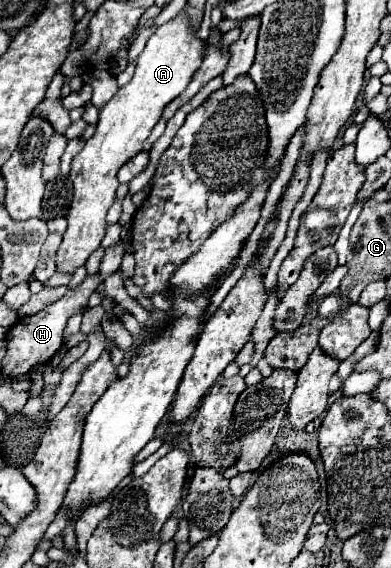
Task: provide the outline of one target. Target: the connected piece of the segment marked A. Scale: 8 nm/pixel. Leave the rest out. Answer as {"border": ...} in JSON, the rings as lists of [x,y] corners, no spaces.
{"border":[[[175,16],[149,38],[145,50],[137,58],[135,76],[127,86],[119,88],[117,94],[101,110],[95,134],[87,140],[85,148],[73,158],[71,164],[69,178],[73,180],[73,202],[67,214],[69,224],[55,258],[57,272],[73,274],[77,268],[85,266],[89,256],[101,246],[107,230],[105,216],[115,202],[119,186],[119,168],[139,150],[143,150],[143,144],[153,126],[159,122],[163,108],[191,82],[191,74],[203,60],[203,50],[205,44],[199,42],[197,32],[191,32],[187,16]]]}

